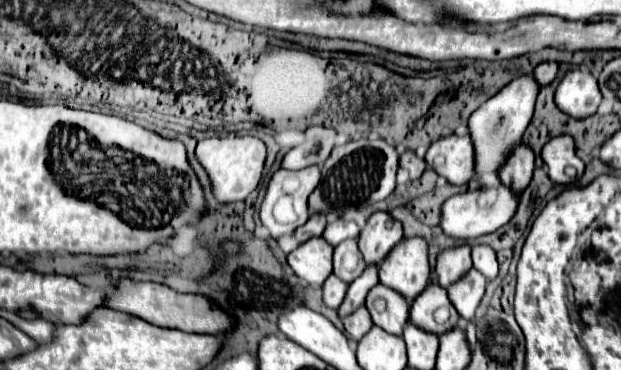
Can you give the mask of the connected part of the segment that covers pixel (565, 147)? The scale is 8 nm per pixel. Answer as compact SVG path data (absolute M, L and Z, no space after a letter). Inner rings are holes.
M567 134L549 140L541 150L541 158L551 182L555 184L575 184L583 176L585 164L575 154L573 138Z

